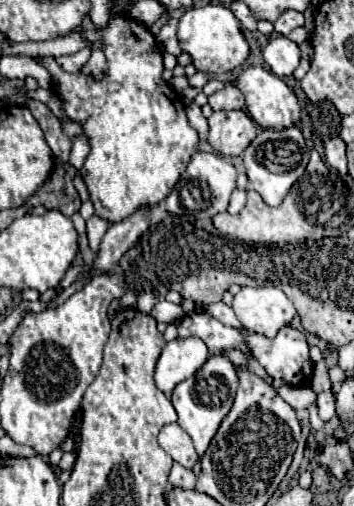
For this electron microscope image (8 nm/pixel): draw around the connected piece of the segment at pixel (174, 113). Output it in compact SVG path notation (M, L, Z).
M89 18L83 20L81 26L85 38L89 42L101 40L103 50L109 64L109 74L105 80L95 82L89 76L83 74L67 74L63 72L55 58L41 58L41 64L53 74L53 88L57 96L63 102L65 114L69 120L75 120L83 126L85 134L91 142L91 152L79 170L79 174L85 180L89 198L95 206L95 216L111 222L121 222L127 218L127 214L135 214L139 206L155 206L167 198L167 194L173 190L175 182L179 180L181 172L187 168L187 162L197 148L197 132L189 126L181 96L169 86L163 78L163 58L161 50L153 38L153 34L147 30L147 26L141 26L133 18L111 18L105 30L97 30Z

